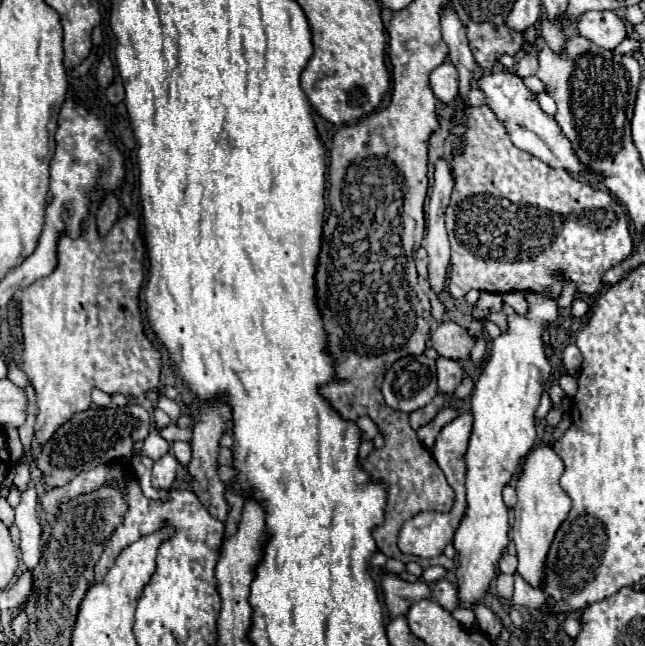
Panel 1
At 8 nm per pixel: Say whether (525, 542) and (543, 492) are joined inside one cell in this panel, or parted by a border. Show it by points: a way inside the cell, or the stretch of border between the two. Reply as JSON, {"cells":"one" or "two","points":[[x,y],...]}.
{"cells":"one","points":[[528,494]]}

